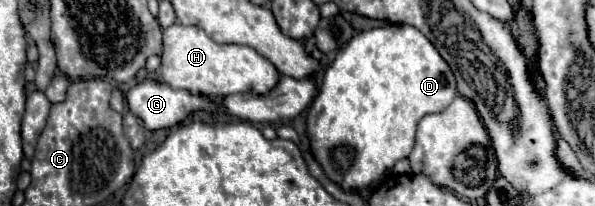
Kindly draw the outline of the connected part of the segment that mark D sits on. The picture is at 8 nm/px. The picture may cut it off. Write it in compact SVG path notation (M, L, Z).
M390 24L358 32L338 50L308 108L310 150L328 180L342 190L370 188L398 160L408 158L420 118L442 112L454 96L456 80L450 66L420 30Z

